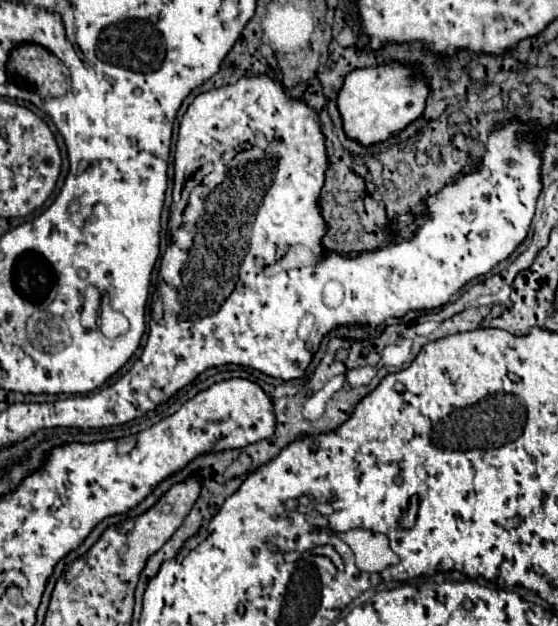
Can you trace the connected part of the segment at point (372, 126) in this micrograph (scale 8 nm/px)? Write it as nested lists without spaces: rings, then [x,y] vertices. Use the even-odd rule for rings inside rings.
[[[382,65],[374,69],[354,69],[346,75],[342,91],[338,93],[338,111],[346,127],[346,137],[358,141],[364,147],[384,143],[412,121],[416,121],[424,111],[424,101],[428,97],[428,87],[424,81],[410,79],[412,69],[400,65]]]

